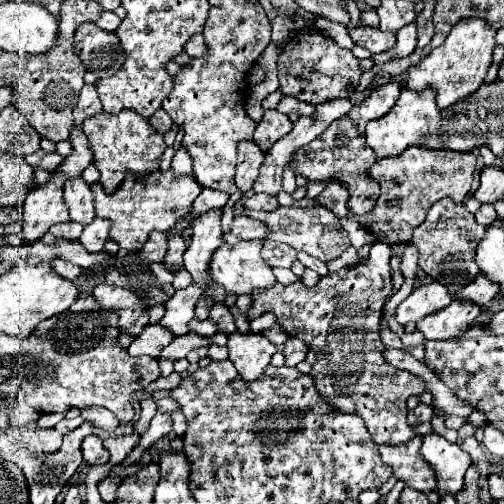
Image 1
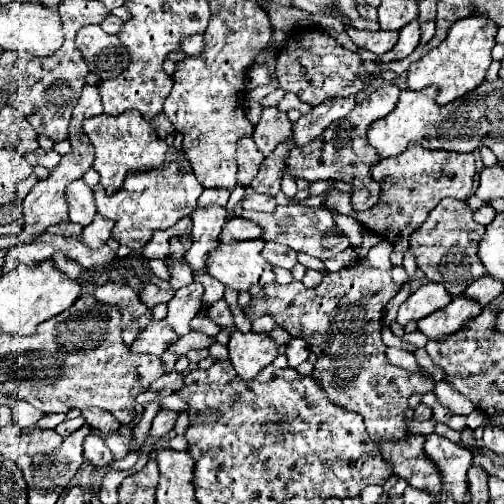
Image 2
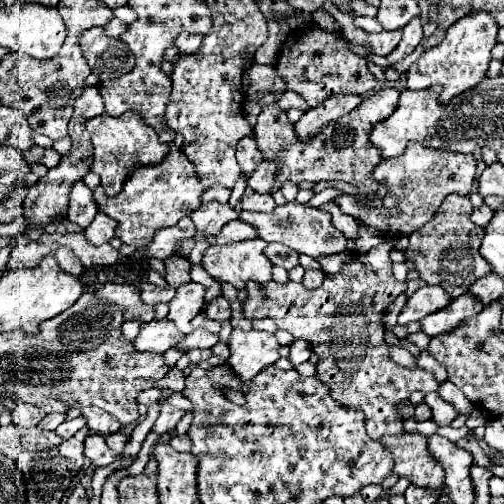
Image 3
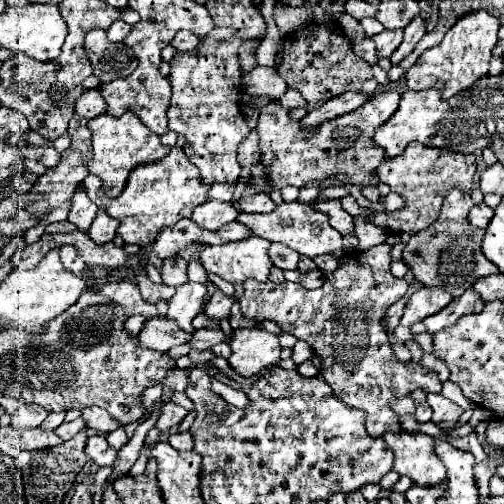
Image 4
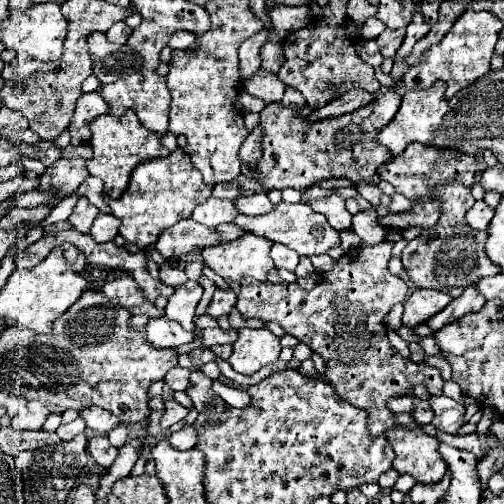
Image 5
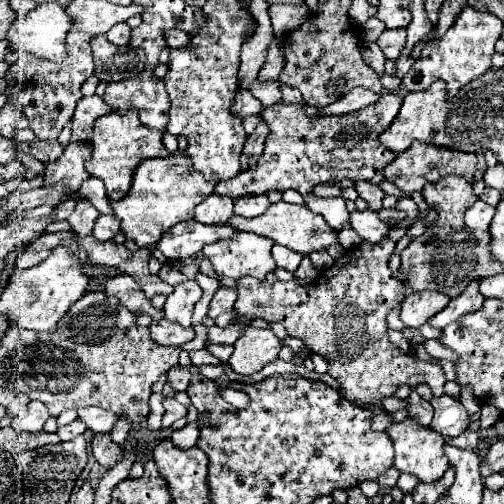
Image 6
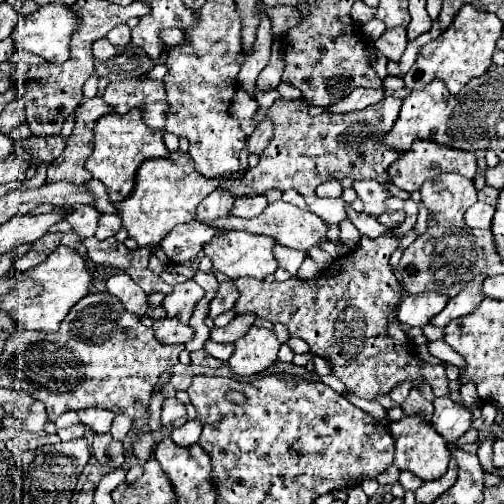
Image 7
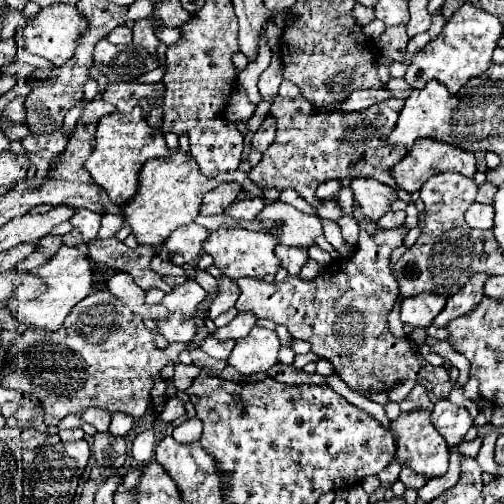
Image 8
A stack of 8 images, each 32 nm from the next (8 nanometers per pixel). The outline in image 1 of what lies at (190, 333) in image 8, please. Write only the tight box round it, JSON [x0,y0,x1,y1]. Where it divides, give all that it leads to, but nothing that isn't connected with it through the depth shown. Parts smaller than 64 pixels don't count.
[128,324,174,356]

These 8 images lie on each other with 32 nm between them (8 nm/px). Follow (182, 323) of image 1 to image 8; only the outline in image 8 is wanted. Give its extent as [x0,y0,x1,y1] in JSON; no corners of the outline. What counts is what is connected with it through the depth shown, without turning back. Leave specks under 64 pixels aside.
[162,278,206,320]

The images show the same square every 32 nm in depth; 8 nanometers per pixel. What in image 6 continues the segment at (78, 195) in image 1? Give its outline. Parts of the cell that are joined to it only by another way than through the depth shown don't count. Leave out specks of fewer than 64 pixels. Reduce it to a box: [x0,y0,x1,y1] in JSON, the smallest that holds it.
[68,200,100,236]

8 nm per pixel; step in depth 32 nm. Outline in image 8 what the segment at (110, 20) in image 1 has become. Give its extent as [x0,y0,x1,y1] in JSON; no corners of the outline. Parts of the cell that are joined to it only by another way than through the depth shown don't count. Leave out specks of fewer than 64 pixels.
[108,26,132,44]

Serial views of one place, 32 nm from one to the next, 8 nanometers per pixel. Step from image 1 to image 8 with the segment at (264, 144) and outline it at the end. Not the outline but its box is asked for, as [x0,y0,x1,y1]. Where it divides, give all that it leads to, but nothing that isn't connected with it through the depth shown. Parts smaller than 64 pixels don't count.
[248,96,404,200]

